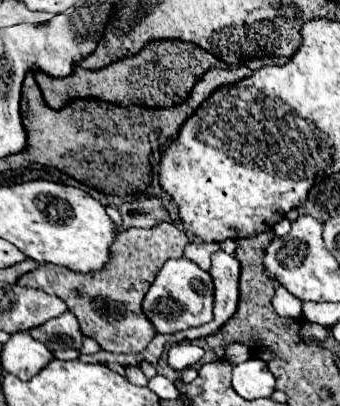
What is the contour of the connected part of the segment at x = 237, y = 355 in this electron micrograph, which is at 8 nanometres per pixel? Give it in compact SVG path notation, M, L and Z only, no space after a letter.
M234 342L234 344L230 344L230 346L226 348L224 360L230 362L230 364L240 364L240 362L246 362L250 356L252 356L252 354L250 354L250 348L248 348L246 344Z

